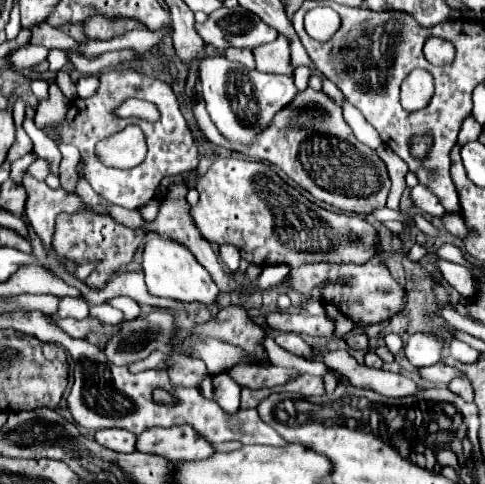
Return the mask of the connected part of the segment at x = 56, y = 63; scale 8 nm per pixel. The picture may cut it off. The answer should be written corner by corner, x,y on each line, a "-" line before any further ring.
50,49
46,60
50,64
50,70
60,70
68,63
66,54
59,49

